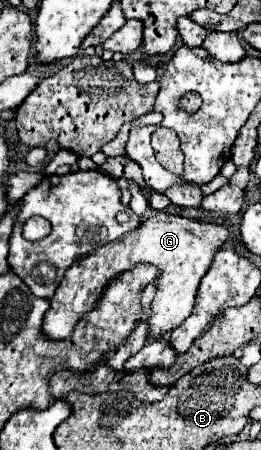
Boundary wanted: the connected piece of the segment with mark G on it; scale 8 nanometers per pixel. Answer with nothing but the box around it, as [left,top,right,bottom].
[43,210,231,340]

